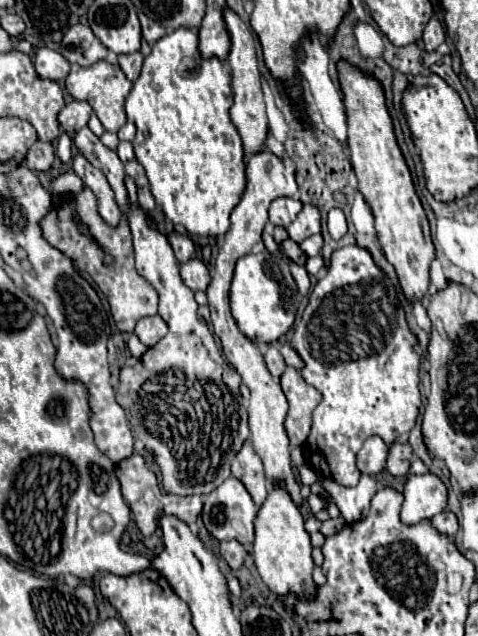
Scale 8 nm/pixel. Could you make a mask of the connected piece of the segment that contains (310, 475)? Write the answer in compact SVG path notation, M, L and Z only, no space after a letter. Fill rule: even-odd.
M303 462L303 466L299 468L300 484L307 484L311 486L313 482L317 481L317 473L315 470L311 470L311 466L307 462Z

